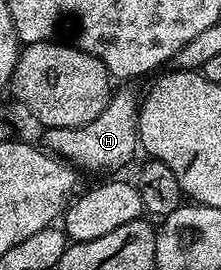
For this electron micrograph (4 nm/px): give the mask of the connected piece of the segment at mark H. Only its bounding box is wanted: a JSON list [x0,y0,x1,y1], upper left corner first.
[42,88,140,173]

